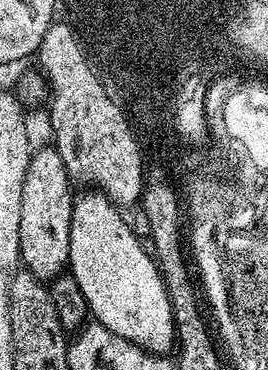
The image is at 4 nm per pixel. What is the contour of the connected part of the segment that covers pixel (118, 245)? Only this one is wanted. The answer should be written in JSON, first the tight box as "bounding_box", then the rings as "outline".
{"bounding_box":[68,191,174,354],"outline":[[[88,191],[76,198],[71,215],[71,235],[69,236],[68,272],[79,283],[79,291],[83,291],[83,299],[98,325],[107,327],[107,331],[115,331],[123,339],[135,343],[146,354],[165,353],[174,348],[173,312],[169,296],[157,262],[153,260],[148,248],[141,249],[141,241],[129,230],[127,222],[121,218],[122,210],[114,205],[104,193]]]}

